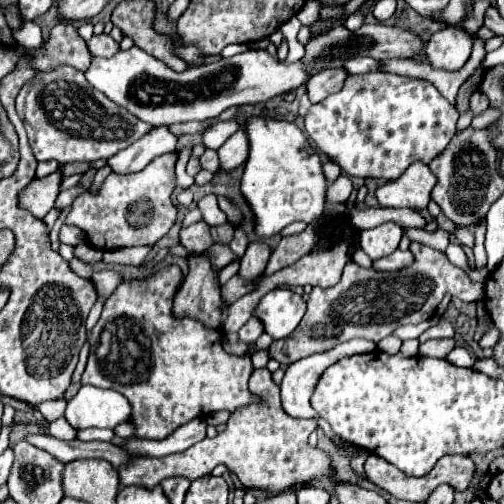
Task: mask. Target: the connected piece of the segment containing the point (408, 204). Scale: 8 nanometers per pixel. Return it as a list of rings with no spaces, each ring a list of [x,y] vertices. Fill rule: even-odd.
[[[414,162],[398,180],[382,184],[376,190],[376,198],[380,206],[424,210],[430,202],[430,192],[434,184],[436,176],[430,172],[428,164]]]

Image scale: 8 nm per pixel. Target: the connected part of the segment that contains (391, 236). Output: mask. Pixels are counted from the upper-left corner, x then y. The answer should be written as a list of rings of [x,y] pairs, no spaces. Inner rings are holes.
[[[386,222],[382,226],[370,228],[370,230],[362,230],[360,232],[360,248],[372,258],[382,258],[392,254],[402,238],[402,228],[394,222]]]

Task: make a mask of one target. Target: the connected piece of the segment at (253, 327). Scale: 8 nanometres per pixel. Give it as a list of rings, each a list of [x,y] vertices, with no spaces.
[[[250,318],[250,320],[240,328],[238,336],[240,336],[242,342],[250,342],[250,344],[254,344],[256,338],[258,338],[262,332],[264,332],[264,326],[260,326],[256,318]]]

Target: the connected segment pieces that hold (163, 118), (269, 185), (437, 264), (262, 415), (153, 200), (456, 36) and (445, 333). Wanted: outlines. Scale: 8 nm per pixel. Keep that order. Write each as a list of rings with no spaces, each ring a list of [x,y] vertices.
[[[132,46],[124,52],[118,50],[112,58],[92,58],[86,80],[136,118],[152,126],[168,126],[174,122],[218,118],[226,108],[282,96],[302,86],[308,80],[308,72],[304,60],[286,64],[278,62],[266,50],[248,50],[232,58],[216,58],[208,64],[186,68],[178,74],[144,50]]]
[[[248,116],[244,132],[250,142],[250,156],[244,168],[242,194],[256,216],[256,234],[270,238],[296,220],[306,224],[318,220],[324,210],[328,182],[320,156],[308,144],[302,130],[294,122]]]
[[[420,242],[410,244],[414,262],[398,272],[376,272],[372,268],[362,268],[356,262],[348,262],[342,278],[332,288],[314,288],[308,300],[308,310],[292,332],[292,336],[274,340],[268,346],[268,356],[280,364],[292,364],[316,352],[326,352],[336,344],[352,338],[366,338],[380,342],[390,336],[400,324],[420,324],[436,312],[444,294],[452,294],[462,302],[484,300],[484,282],[472,282],[468,274],[450,264],[444,252],[438,252]]]
[[[268,368],[254,370],[250,376],[250,392],[258,398],[242,408],[236,408],[226,424],[226,430],[216,438],[204,438],[184,452],[168,454],[164,458],[132,458],[118,468],[122,486],[144,486],[154,488],[166,478],[182,476],[198,480],[210,474],[218,464],[224,464],[238,476],[244,488],[262,490],[270,494],[282,494],[292,488],[308,486],[318,478],[332,478],[334,468],[326,452],[308,444],[310,432],[316,430],[314,420],[292,420],[280,404],[280,388],[272,382]]]
[[[176,152],[152,160],[144,170],[134,174],[110,174],[98,194],[84,190],[74,202],[64,224],[76,226],[86,234],[88,244],[100,250],[124,246],[154,246],[176,224],[176,206],[172,204]]]
[[[444,28],[432,34],[426,44],[426,56],[434,68],[460,70],[470,58],[472,44],[474,40],[464,28]]]
[[[440,320],[436,326],[432,326],[428,332],[424,332],[420,336],[420,342],[426,342],[430,338],[454,338],[454,334],[456,334],[454,326],[450,322],[446,322],[446,320]]]

